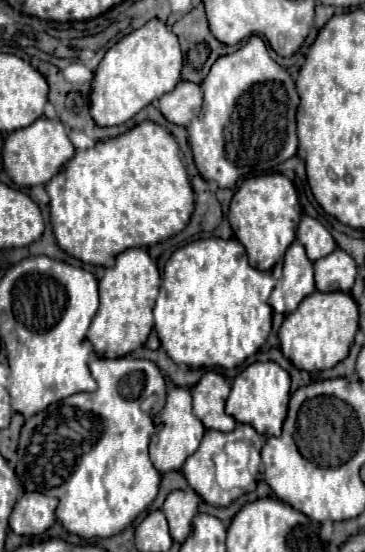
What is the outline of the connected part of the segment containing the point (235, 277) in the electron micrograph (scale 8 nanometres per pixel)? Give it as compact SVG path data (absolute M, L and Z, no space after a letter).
M210 237L210 239L198 239L194 243L188 243L184 247L180 247L166 263L164 267L164 279L162 279L162 295L160 299L156 301L156 307L154 307L154 331L160 339L160 345L162 349L168 353L168 357L178 363L178 365L188 365L192 369L200 369L200 367L222 367L222 369L234 369L234 367L240 367L248 357L252 357L262 345L264 341L268 339L270 335L270 327L272 327L272 307L268 305L268 297L272 293L276 285L276 279L270 275L270 273L264 273L264 271L258 271L256 267L252 267L248 263L248 257L246 257L246 251L242 247L240 241L236 241L234 237L232 239L220 239L220 237Z

